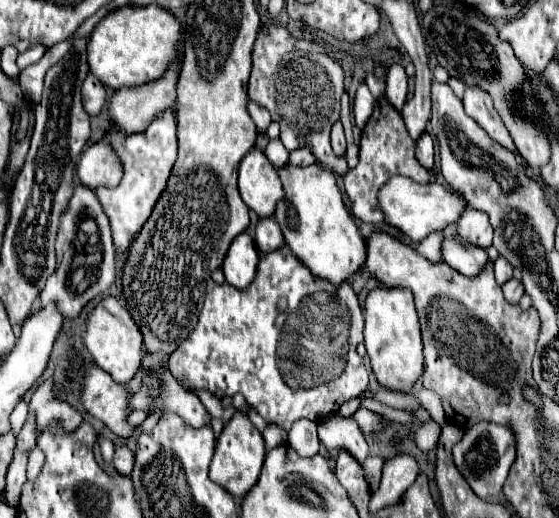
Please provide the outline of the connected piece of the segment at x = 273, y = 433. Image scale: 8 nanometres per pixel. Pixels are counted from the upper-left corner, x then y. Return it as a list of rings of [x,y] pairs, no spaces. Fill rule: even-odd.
[[[269,425],[263,431],[263,439],[265,439],[265,449],[273,449],[277,445],[285,445],[287,443],[287,431],[283,431],[277,425]]]

